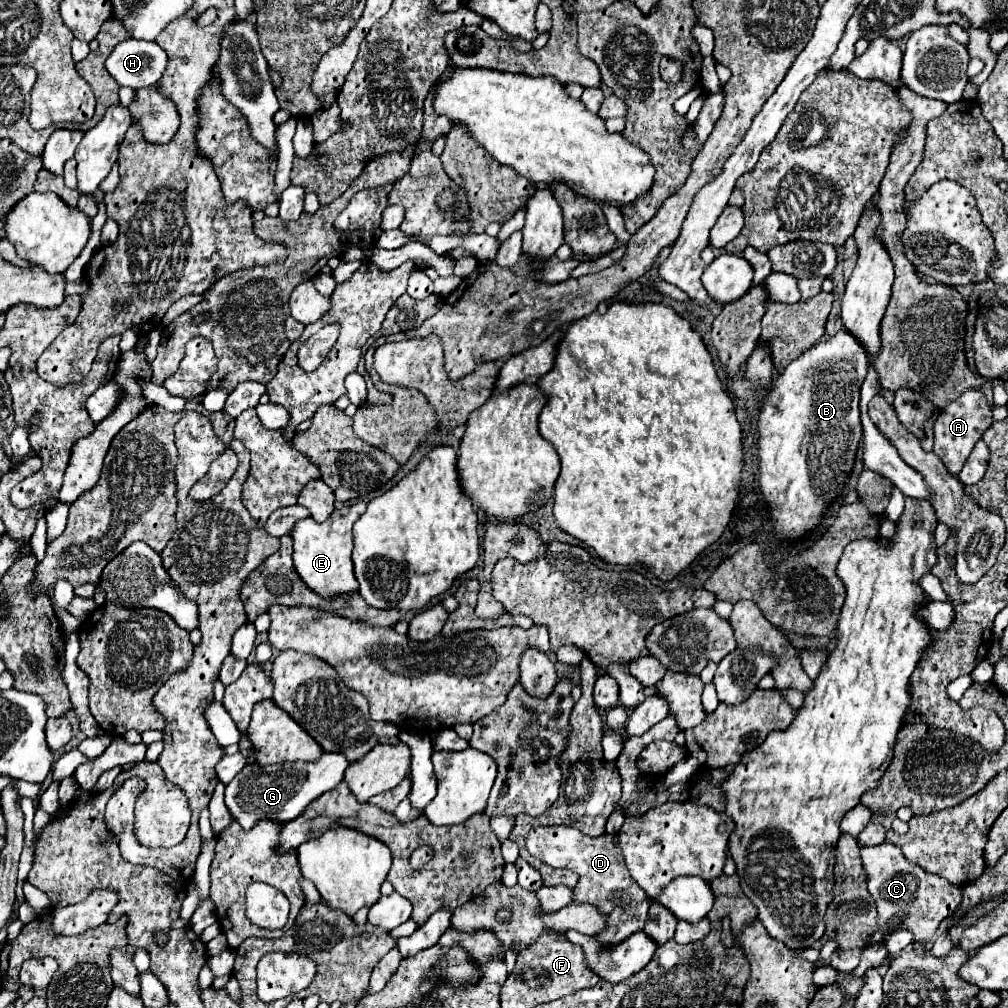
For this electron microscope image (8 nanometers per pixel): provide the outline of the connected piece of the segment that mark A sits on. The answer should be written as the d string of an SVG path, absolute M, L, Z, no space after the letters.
M966 390L958 400L950 402L946 408L942 408L942 412L934 424L934 454L944 462L946 470L950 470L950 474L954 474L954 476L960 474L972 448L982 438L984 430L988 430L988 426L992 426L992 422L994 422L992 408L980 390Z

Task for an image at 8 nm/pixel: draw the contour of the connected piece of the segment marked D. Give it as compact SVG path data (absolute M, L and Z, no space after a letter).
M564 824L540 826L528 832L526 848L530 856L540 858L544 864L552 868L570 868L580 874L580 880L574 888L574 894L576 894L574 902L594 904L602 914L608 916L608 928L600 932L602 942L618 944L630 934L644 928L650 898L628 874L616 834L602 834L598 838L590 838L590 836L584 836L580 830L572 826L564 826Z

